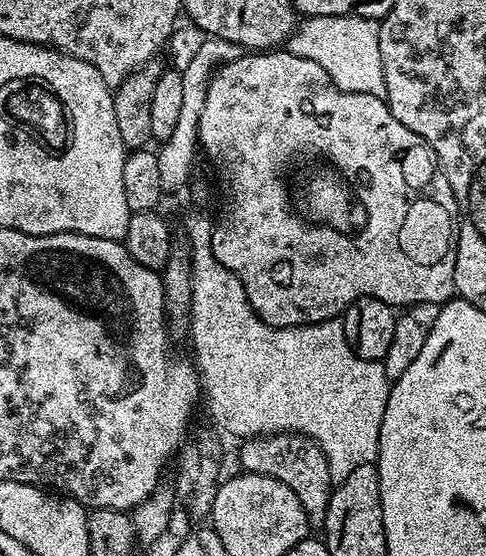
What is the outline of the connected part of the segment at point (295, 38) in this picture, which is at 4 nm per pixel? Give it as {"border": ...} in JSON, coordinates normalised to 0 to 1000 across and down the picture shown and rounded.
{"border":[[[638,29],[613,41],[591,74],[591,92],[615,104],[656,112],[698,162],[790,174],[788,104],[780,97],[782,52],[778,38],[737,29]]]}

